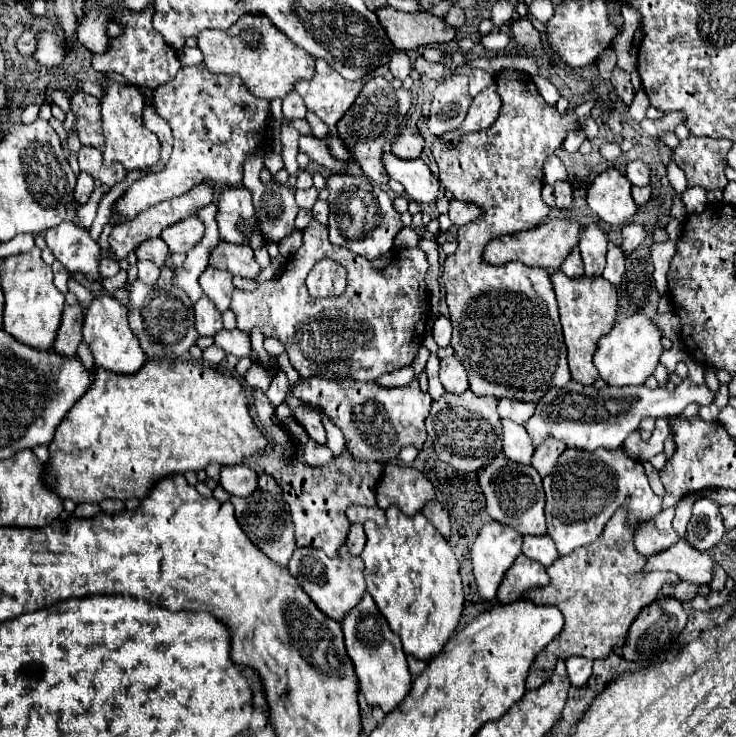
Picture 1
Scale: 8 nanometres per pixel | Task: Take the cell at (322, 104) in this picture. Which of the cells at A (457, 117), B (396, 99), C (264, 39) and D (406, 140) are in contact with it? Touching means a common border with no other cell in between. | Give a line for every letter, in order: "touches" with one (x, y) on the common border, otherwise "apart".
A: apart
B: touches (352, 102)
C: touches (306, 78)
D: apart

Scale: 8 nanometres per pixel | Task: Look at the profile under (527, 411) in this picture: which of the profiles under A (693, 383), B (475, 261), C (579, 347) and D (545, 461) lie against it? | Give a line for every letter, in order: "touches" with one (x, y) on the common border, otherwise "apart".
A: touches (533, 413)
B: touches (516, 399)
C: apart
D: apart

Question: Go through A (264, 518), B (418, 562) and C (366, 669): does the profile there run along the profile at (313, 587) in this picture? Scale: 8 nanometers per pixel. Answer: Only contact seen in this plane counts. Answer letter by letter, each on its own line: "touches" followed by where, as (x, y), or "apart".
A: touches (291, 557)
B: touches (363, 571)
C: touches (354, 606)

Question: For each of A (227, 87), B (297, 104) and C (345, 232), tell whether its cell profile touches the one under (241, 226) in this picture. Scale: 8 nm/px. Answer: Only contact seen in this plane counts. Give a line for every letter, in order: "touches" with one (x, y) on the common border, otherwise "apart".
A: touches (233, 186)
B: apart
C: apart

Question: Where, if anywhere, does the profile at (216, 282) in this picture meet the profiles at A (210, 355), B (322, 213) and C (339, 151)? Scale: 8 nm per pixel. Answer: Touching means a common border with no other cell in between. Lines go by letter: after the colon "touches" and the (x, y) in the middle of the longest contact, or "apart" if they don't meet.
A: apart
B: apart
C: apart

